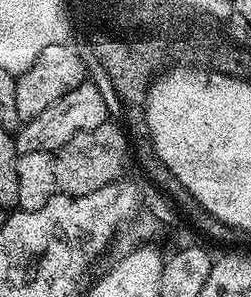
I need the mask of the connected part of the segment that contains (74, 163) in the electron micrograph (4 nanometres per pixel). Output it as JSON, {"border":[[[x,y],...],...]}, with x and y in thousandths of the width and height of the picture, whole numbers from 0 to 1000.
{"border":[[[450,404],[394,418],[394,431],[315,444],[315,458],[283,458],[283,471],[267,471],[267,485],[251,485],[251,498],[219,519],[219,620],[231,643],[271,667],[311,667],[394,646],[394,633],[426,633],[426,620],[470,609],[494,589],[482,582],[498,572],[514,519],[522,532],[518,468]]]}

